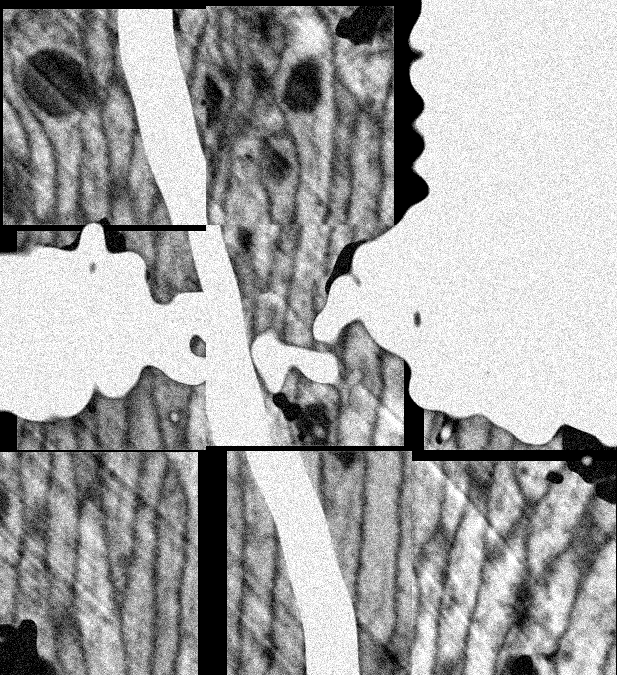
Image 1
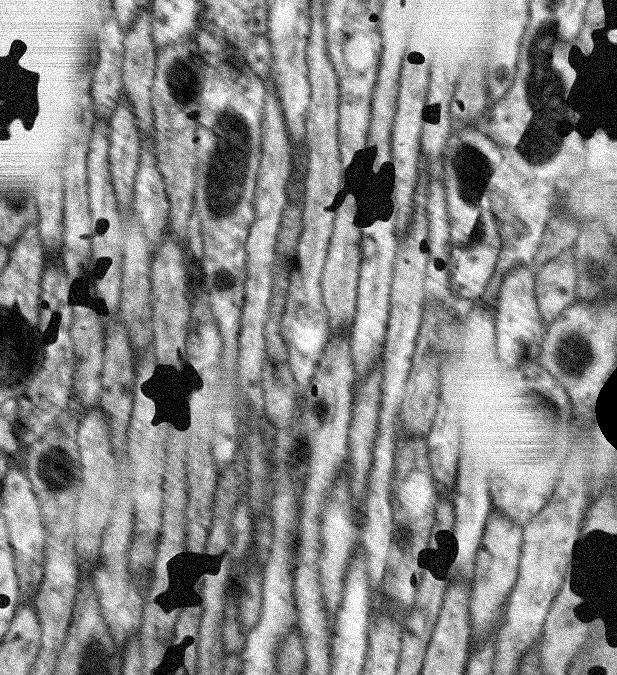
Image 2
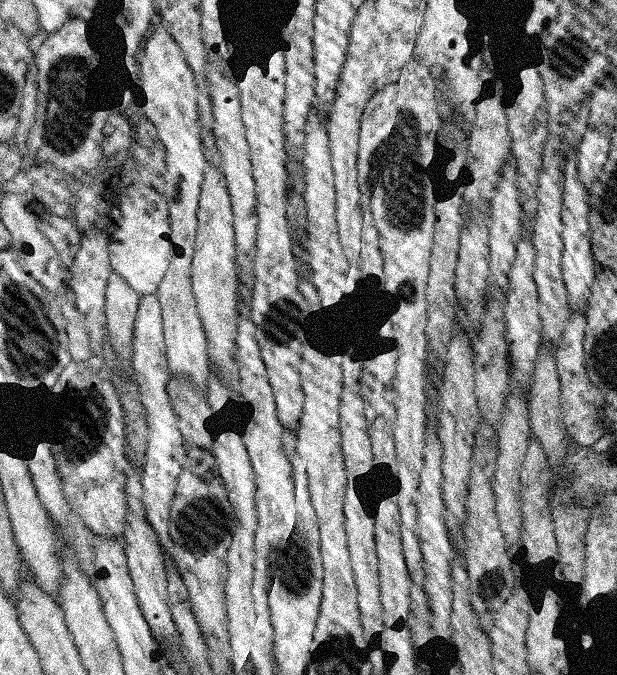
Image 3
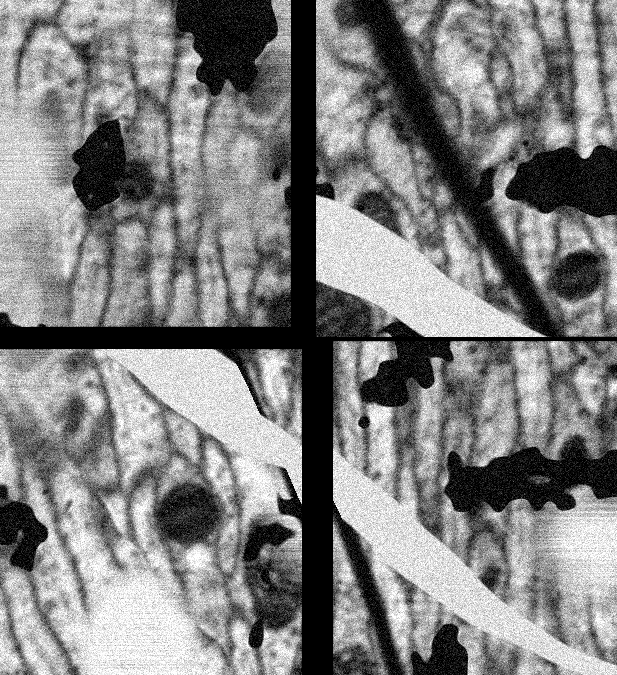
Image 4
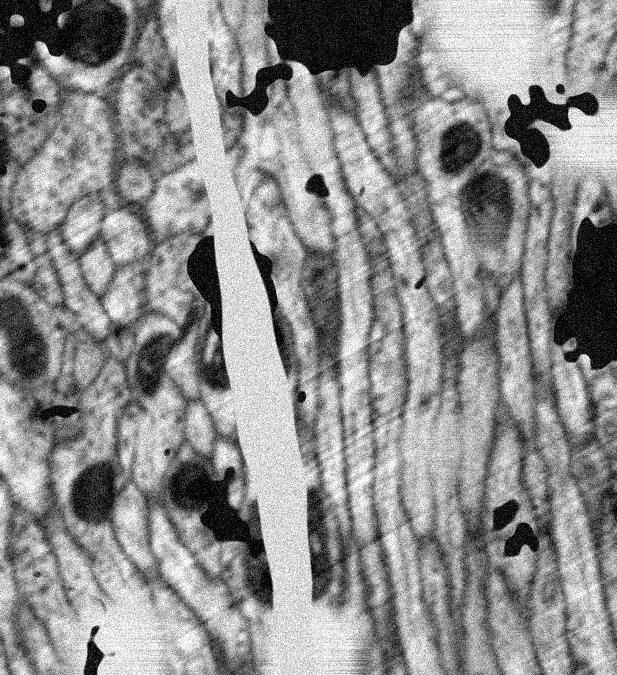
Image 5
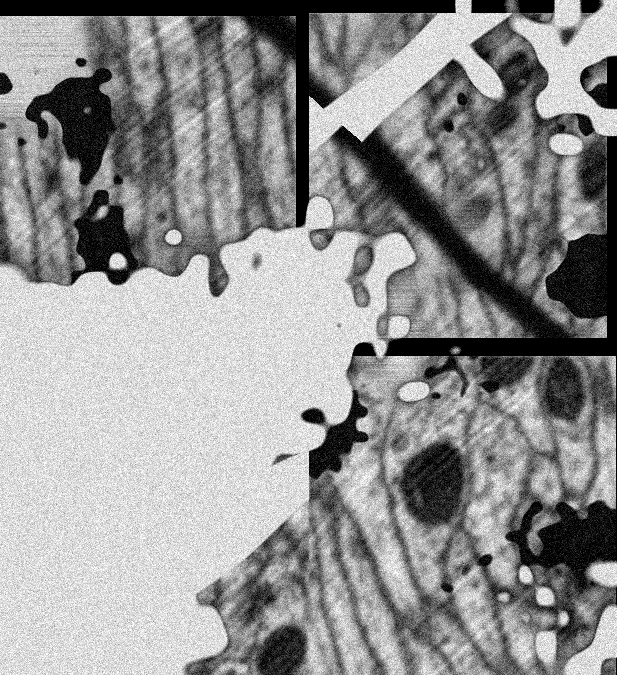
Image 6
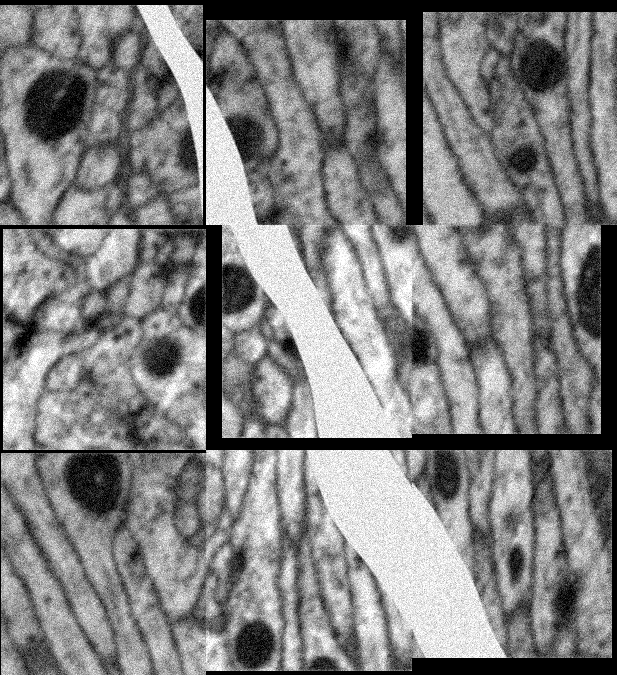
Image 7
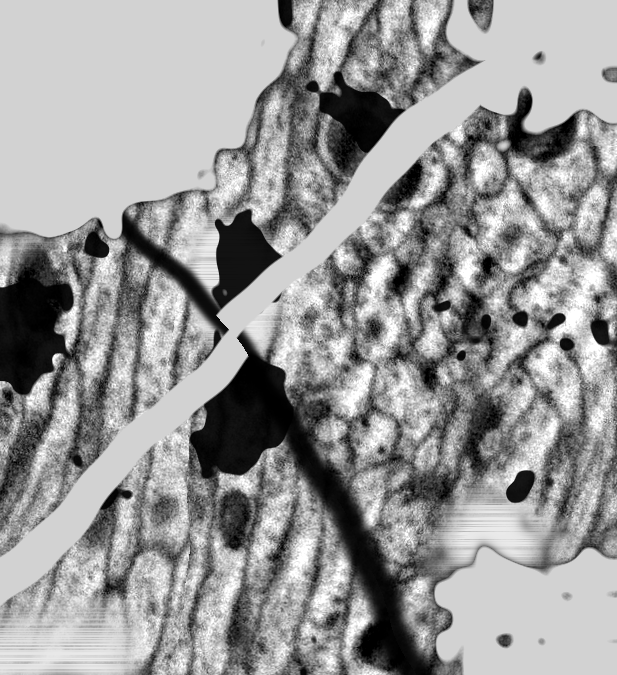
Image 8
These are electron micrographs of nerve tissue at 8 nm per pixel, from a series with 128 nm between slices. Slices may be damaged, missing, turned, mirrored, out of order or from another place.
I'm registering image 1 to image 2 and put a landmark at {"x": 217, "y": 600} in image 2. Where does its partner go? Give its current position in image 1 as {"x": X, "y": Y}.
{"x": 163, "y": 632}

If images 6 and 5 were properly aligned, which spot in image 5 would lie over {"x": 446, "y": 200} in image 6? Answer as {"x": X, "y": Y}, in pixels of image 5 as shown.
{"x": 481, "y": 115}

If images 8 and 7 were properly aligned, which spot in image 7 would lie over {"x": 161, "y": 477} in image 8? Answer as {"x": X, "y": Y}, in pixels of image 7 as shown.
{"x": 514, "y": 462}

